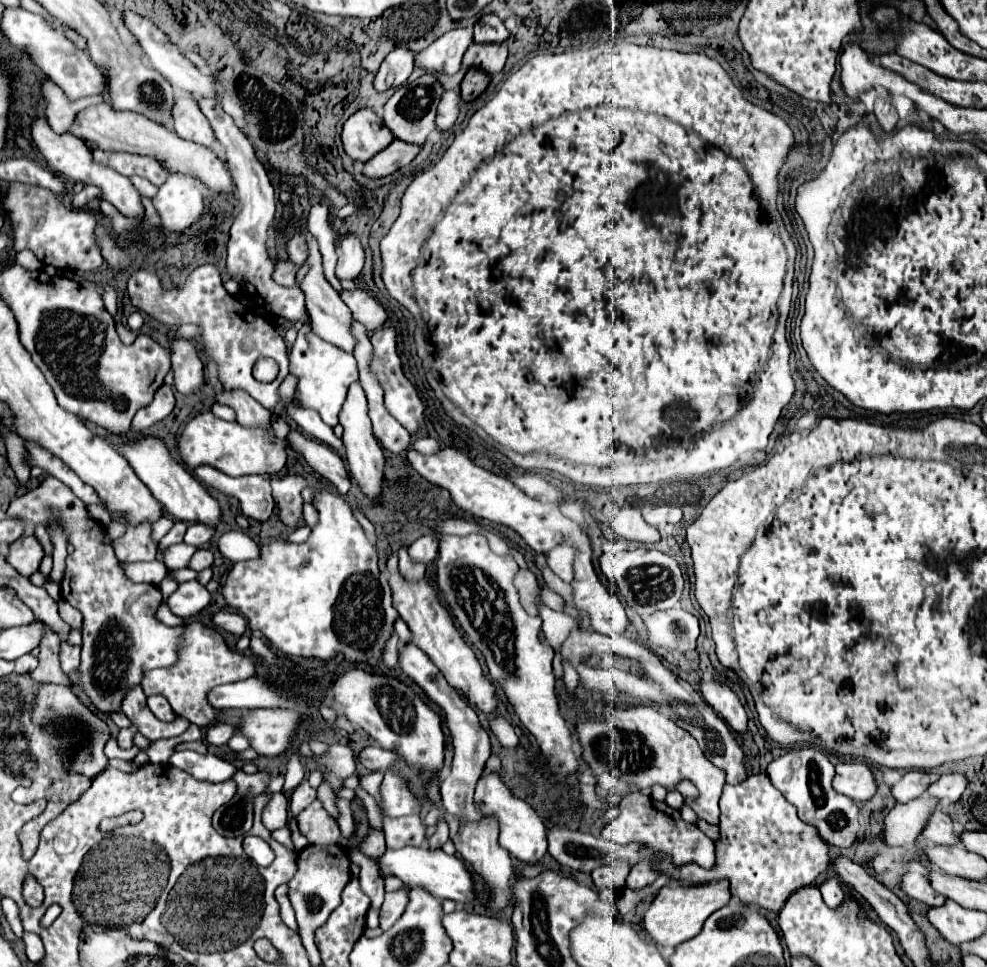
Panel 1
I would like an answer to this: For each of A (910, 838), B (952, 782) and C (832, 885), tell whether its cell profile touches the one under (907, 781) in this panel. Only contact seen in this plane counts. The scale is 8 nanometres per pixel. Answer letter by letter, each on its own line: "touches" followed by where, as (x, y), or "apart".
A: touches (911, 800)
B: touches (932, 784)
C: apart

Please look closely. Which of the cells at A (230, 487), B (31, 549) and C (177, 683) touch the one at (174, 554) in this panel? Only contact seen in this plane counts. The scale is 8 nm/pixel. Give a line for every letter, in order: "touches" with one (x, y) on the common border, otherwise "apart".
A: apart
B: apart
C: apart

